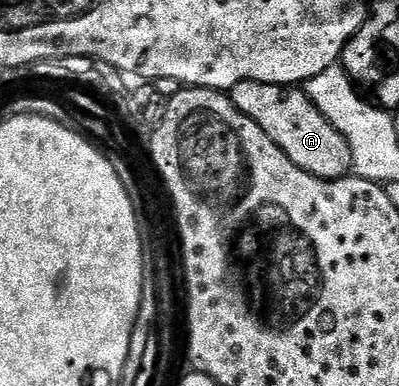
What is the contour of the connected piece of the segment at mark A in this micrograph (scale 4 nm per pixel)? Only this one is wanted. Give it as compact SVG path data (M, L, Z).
M241 82L236 84L232 91L234 106L248 120L255 122L304 172L308 172L317 178L345 178L353 171L352 152L348 148L348 140L320 116L316 104L308 100L305 89L298 86L277 86L267 82Z

